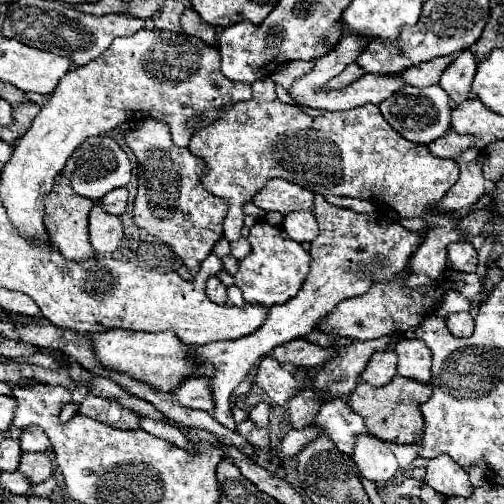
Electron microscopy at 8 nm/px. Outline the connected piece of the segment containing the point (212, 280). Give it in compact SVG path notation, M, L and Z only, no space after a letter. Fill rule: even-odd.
M210 276L206 282L206 296L214 304L226 304L226 286L216 276Z

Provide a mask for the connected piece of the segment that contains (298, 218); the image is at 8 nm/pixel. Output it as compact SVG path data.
M310 210L286 214L282 228L296 242L312 242L318 236L318 222Z

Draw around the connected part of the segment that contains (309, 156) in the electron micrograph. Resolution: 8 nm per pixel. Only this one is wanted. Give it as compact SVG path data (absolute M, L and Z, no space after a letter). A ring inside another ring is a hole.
M270 78L256 80L252 84L254 98L246 102L238 102L230 108L226 108L224 116L220 120L214 120L212 124L200 128L192 140L190 140L190 150L198 158L204 160L208 174L202 178L204 188L210 194L216 194L228 202L228 216L224 222L224 238L228 242L240 238L240 228L244 226L244 212L242 204L250 202L258 190L262 190L270 178L284 178L288 182L294 182L302 188L308 188L314 194L322 196L350 196L350 198L360 198L368 200L376 206L386 206L398 212L402 218L422 218L426 222L426 228L422 230L424 240L420 248L414 252L410 266L408 266L408 286L426 286L434 282L442 270L446 268L446 246L450 242L462 240L464 232L458 228L458 218L442 210L438 212L438 204L442 202L444 194L456 184L458 180L458 164L450 158L438 158L430 154L428 146L422 144L412 144L404 140L380 114L378 106L374 104L364 104L346 112L326 112L322 116L308 116L302 112L302 108L284 104L278 100L274 94L274 82Z

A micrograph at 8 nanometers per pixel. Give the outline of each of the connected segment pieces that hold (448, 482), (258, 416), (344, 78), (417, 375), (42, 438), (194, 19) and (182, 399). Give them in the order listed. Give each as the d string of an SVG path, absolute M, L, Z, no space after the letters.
M438 456L438 458L430 460L424 482L432 490L436 490L444 496L468 498L474 492L470 480L468 480L468 472L462 466L458 466L450 456Z
M260 402L252 408L250 412L250 420L258 426L258 428L268 428L268 412L270 412L270 406L266 402Z
M350 64L350 66L346 66L338 76L334 76L330 82L328 82L328 86L326 86L326 90L336 90L336 88L346 88L348 84L352 84L354 80L358 80L360 76L362 76L364 72L362 72L362 68L358 66L358 64Z
M402 338L396 344L398 354L398 374L406 378L414 378L420 382L430 380L430 348L418 338Z
M40 426L24 428L20 436L20 444L24 452L48 452L50 450L50 440Z
M192 8L184 10L184 14L180 16L180 24L182 24L182 30L186 34L202 38L208 44L216 44L216 40L214 40L214 28L210 24L206 24Z
M188 378L184 380L174 396L178 398L178 402L186 408L198 408L198 410L214 410L214 394L210 390L210 380L206 378Z

